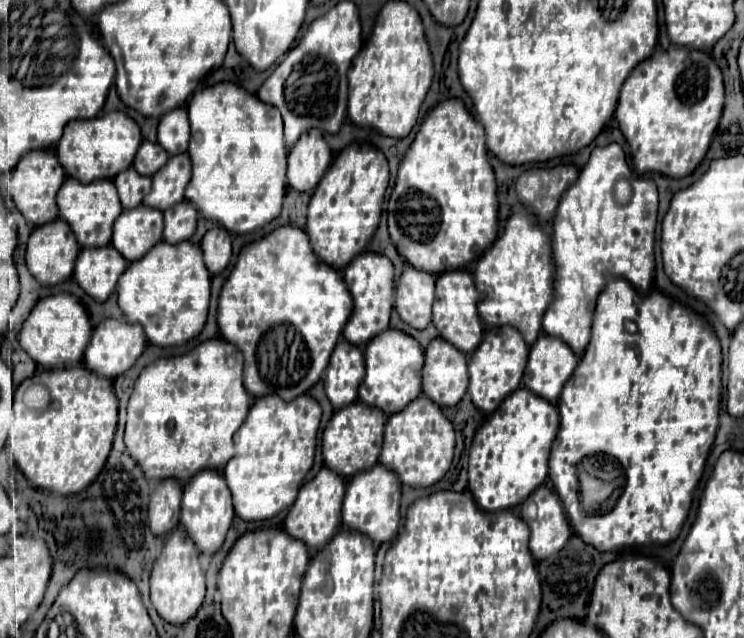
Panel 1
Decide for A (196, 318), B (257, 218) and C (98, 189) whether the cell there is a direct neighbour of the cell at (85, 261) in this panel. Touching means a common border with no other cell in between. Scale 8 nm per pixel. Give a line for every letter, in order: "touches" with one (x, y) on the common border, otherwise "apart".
A: touches (119, 276)
B: apart
C: touches (95, 246)

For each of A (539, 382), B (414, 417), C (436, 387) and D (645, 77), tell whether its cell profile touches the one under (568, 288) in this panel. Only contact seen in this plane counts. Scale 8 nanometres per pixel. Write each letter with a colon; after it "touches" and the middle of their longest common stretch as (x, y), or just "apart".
A: touches (561, 340)
B: apart
C: apart
D: touches (633, 169)

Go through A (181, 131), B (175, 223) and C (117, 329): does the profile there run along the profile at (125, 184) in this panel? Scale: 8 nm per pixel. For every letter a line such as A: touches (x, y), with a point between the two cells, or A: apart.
A: apart
B: apart
C: apart

